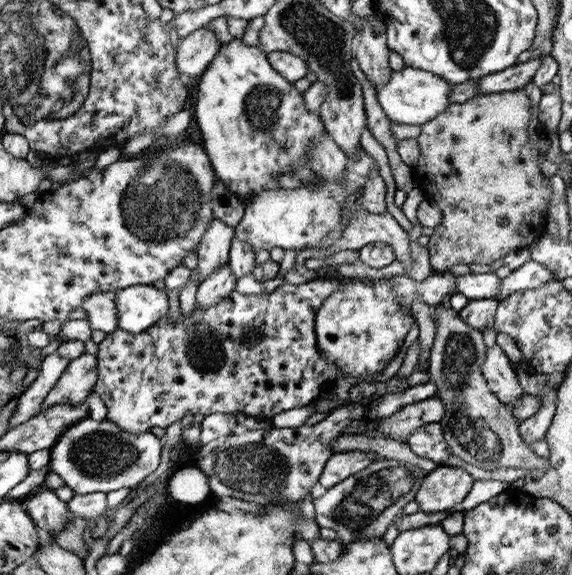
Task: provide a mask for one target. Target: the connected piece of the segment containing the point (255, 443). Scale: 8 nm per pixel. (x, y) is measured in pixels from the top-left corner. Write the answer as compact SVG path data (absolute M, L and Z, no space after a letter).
M340 406L328 413L326 417L315 419L312 422L296 428L276 428L272 426L257 430L242 429L235 434L220 437L210 443L210 453L203 457L203 451L194 461L208 477L212 492L222 496L240 498L246 502L258 505L281 504L281 502L297 502L310 494L310 488L320 481L329 459L332 458L333 443L349 426L350 421L364 418L364 406Z

